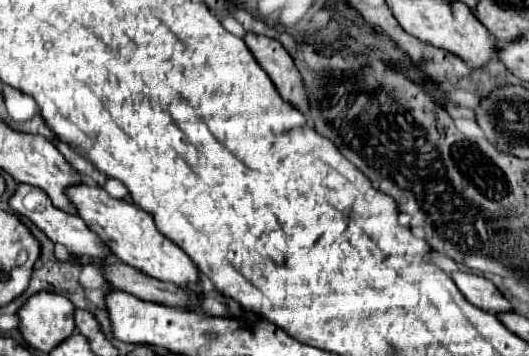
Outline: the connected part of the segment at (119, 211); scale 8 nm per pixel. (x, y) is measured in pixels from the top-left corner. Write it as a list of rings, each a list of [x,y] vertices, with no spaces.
[[[69,185],[65,189],[65,195],[77,209],[77,215],[85,221],[85,225],[93,229],[93,233],[101,237],[101,243],[109,245],[109,251],[123,263],[143,271],[145,275],[159,277],[161,281],[173,281],[177,285],[193,285],[193,281],[199,279],[199,269],[195,267],[195,263],[189,261],[189,255],[181,251],[179,245],[175,245],[157,229],[151,213],[125,199],[113,199],[99,185]]]

